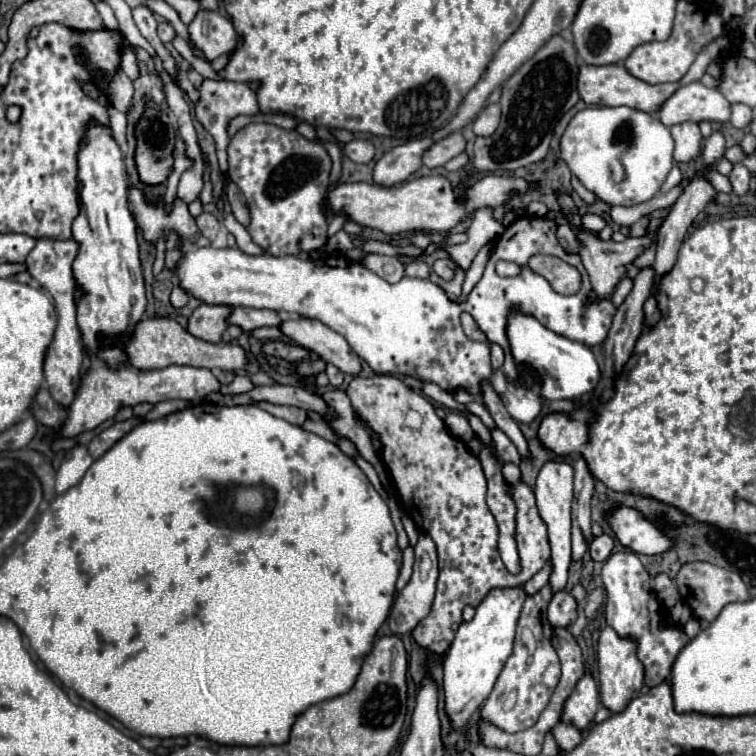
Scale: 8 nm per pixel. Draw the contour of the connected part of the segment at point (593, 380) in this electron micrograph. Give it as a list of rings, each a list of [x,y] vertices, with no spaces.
[[[512,310],[508,314],[506,336],[510,342],[510,352],[516,364],[526,362],[538,370],[542,378],[542,398],[546,400],[576,400],[588,392],[592,392],[600,382],[600,370],[592,350],[580,342],[574,342],[566,336],[554,334],[546,326],[542,326],[536,318],[522,314],[520,310]]]

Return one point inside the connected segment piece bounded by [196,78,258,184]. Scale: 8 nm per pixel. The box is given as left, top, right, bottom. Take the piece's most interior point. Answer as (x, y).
(220, 101)

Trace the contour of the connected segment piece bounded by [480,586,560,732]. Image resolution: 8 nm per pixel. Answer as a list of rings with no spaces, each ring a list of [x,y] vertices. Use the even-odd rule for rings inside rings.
[[[544,586],[542,590],[538,590],[538,594],[526,598],[524,608],[522,608],[522,616],[518,620],[514,650],[512,650],[502,674],[498,676],[492,694],[488,696],[488,700],[484,702],[484,706],[480,710],[480,718],[484,722],[490,722],[504,732],[520,732],[520,730],[534,726],[538,722],[538,716],[546,708],[556,684],[558,684],[560,662],[558,662],[558,654],[550,642],[552,640],[552,626],[546,620],[546,608],[548,608],[550,598],[552,598],[550,586]],[[524,628],[528,628],[534,636],[534,642],[536,642],[534,652],[530,652],[528,646],[520,638],[520,632]]]

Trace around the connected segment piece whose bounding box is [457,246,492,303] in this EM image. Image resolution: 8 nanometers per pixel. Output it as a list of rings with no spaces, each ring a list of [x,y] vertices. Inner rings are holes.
[[[484,246],[479,250],[478,254],[470,265],[470,268],[465,274],[465,280],[462,286],[462,294],[457,299],[457,303],[465,302],[469,293],[479,282],[483,275],[485,266],[491,256],[491,253],[491,247]]]

